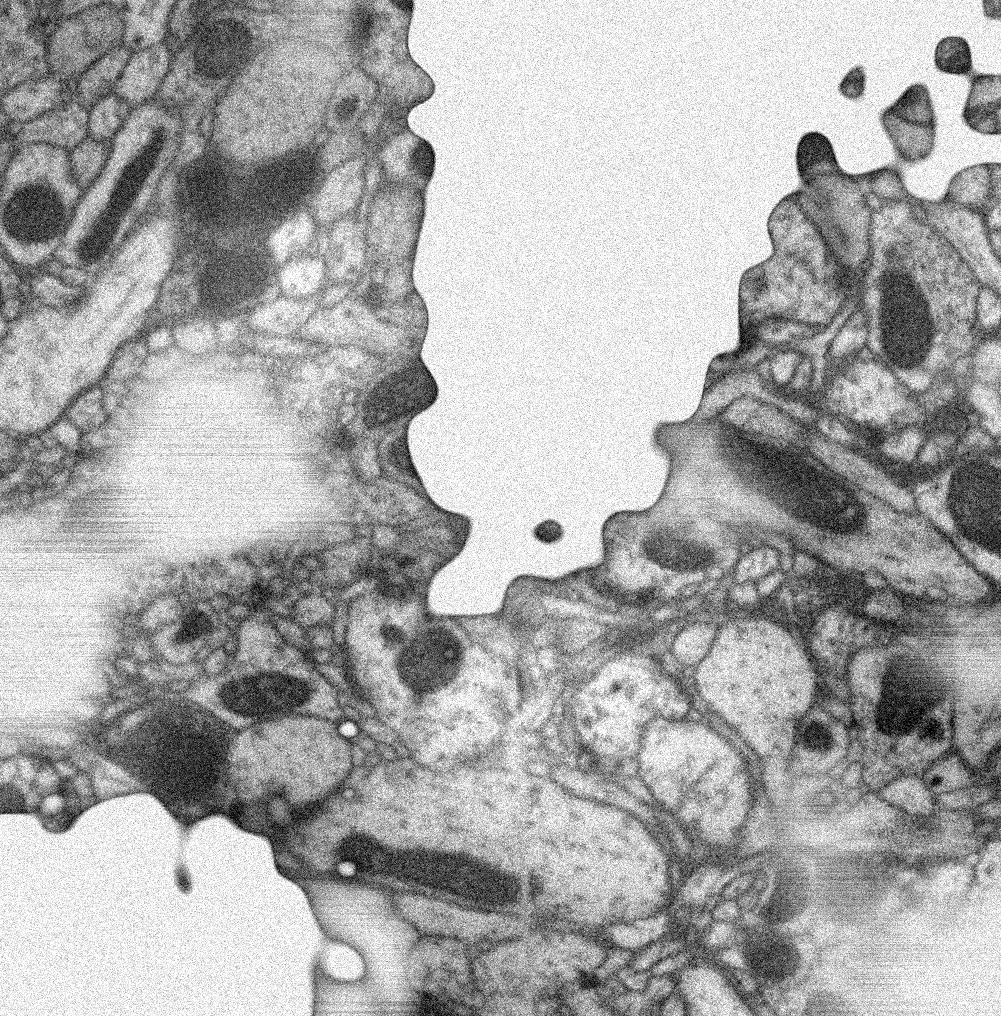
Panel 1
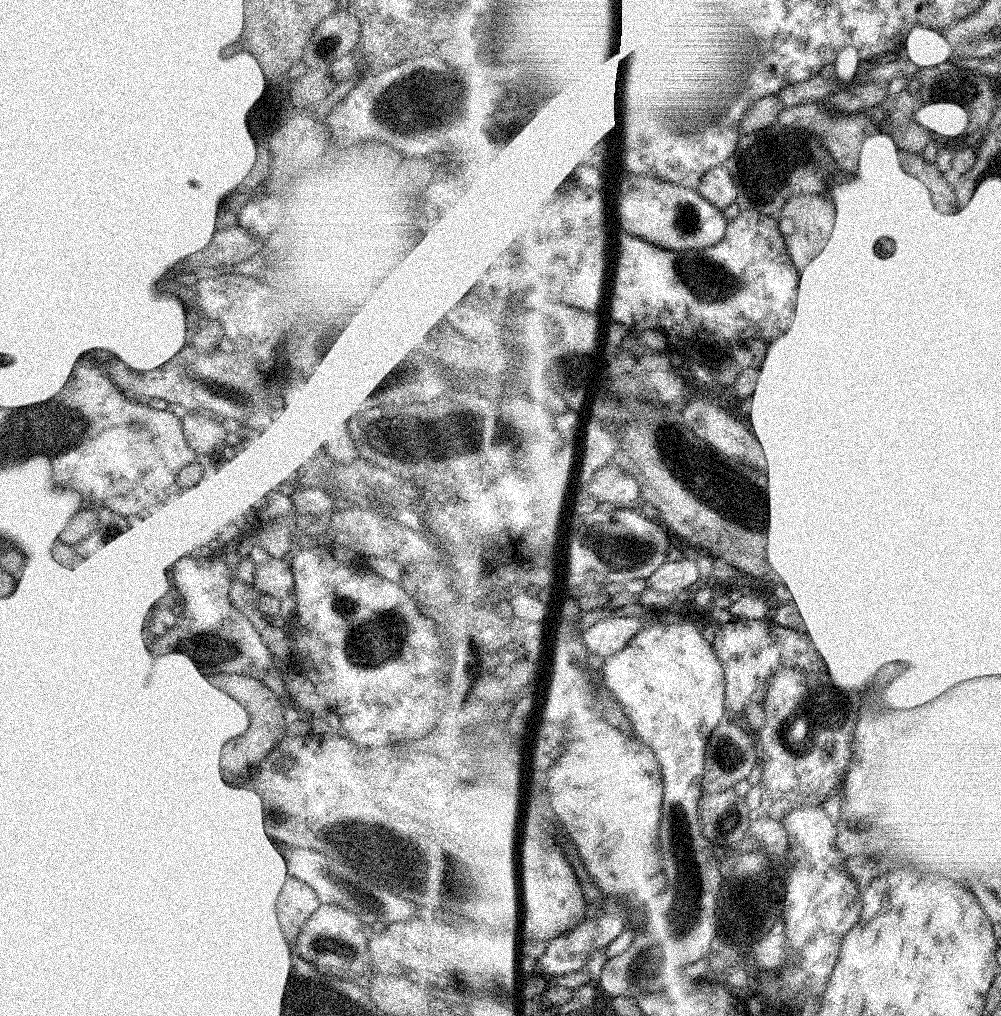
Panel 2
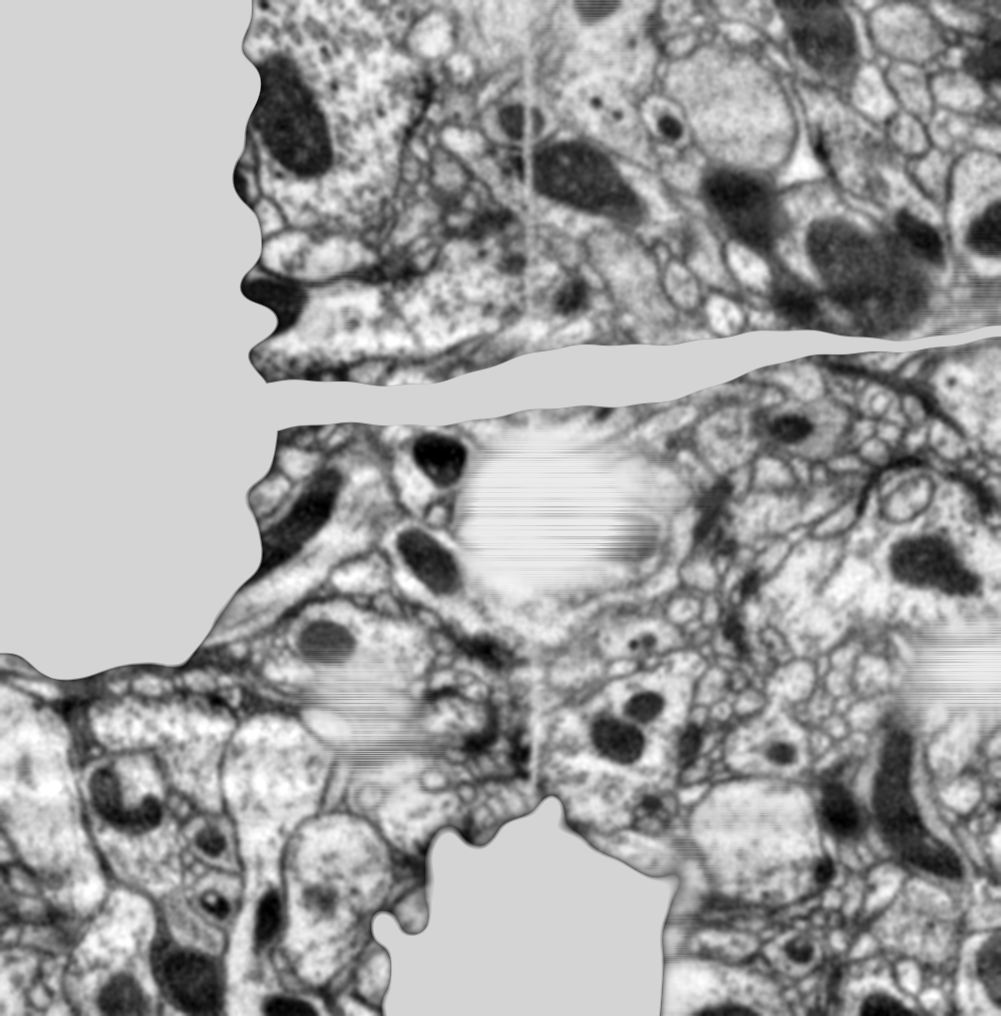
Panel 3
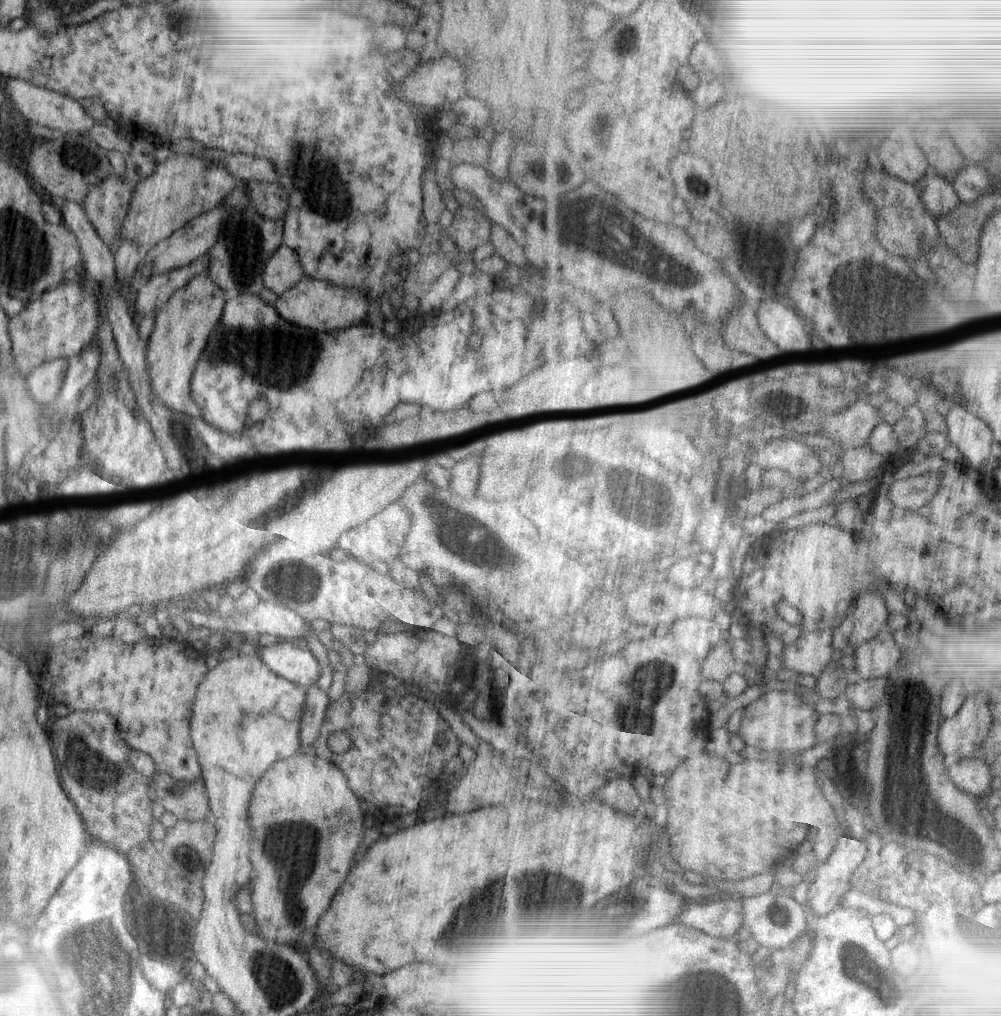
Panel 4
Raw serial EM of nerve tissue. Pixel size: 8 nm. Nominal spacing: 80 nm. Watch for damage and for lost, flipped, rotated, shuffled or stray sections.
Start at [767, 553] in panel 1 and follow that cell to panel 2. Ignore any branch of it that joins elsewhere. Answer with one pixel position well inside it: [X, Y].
[672, 578]

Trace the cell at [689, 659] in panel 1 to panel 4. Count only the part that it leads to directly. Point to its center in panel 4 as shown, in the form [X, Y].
[297, 666]

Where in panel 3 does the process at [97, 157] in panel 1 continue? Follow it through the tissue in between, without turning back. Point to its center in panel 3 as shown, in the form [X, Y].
[934, 173]

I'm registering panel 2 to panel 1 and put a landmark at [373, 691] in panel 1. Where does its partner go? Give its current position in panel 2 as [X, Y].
[314, 658]

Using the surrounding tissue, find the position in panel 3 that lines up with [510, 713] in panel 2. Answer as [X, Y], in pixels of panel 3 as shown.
[485, 791]

